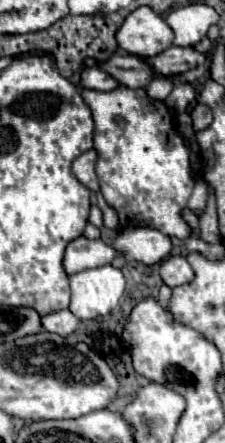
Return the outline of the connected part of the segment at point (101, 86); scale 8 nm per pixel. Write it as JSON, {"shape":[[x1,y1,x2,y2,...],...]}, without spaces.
{"shape":[[90,66,88,70,82,72,82,86,92,88,92,90,104,90,110,92,118,86,118,80,108,76,100,66]]}

